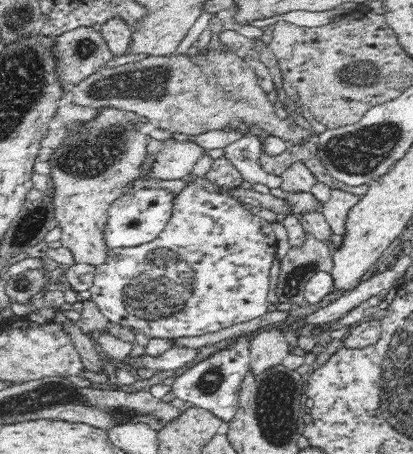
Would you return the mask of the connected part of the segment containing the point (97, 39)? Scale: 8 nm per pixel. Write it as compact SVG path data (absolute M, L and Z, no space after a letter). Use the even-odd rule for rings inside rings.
M80 27L54 38L52 54L57 59L60 84L67 89L105 67L113 54L101 31Z

